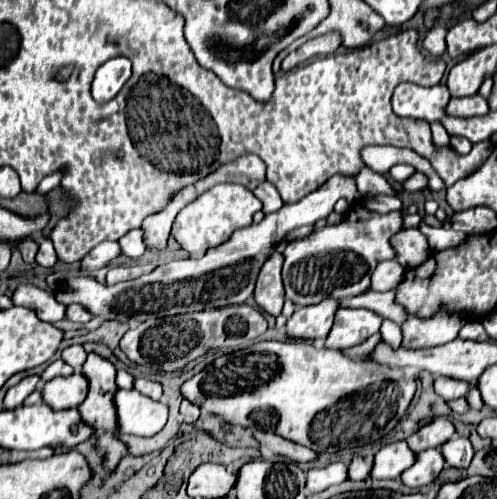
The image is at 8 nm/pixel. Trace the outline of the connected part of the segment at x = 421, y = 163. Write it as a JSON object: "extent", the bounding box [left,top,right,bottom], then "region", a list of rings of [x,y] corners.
{"extent":[361,146,445,192],"region":[[[369,146],[369,148],[363,148],[361,156],[363,156],[363,162],[365,162],[371,170],[375,170],[375,172],[379,172],[379,174],[389,172],[389,168],[395,166],[395,164],[407,162],[407,164],[415,166],[419,172],[423,172],[423,174],[429,176],[429,188],[431,188],[433,192],[435,192],[437,188],[445,188],[443,180],[439,180],[437,172],[431,168],[431,164],[429,164],[423,156],[419,156],[417,152],[411,152],[409,148]]]}

